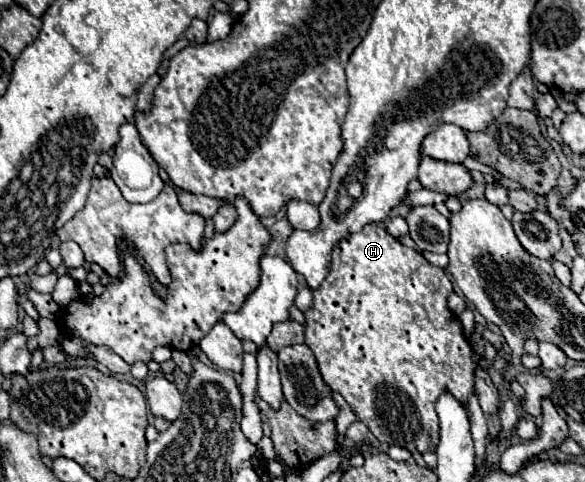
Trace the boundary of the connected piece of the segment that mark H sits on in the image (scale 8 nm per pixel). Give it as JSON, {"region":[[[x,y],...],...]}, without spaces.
{"region":[[[371,223],[365,225],[359,233],[351,233],[349,237],[345,237],[343,241],[339,241],[333,249],[333,261],[331,261],[331,271],[327,273],[323,285],[313,293],[313,307],[305,313],[307,325],[305,325],[305,343],[313,349],[315,359],[319,363],[319,371],[323,373],[323,379],[327,381],[327,385],[331,385],[333,391],[341,393],[343,399],[351,405],[353,413],[357,415],[357,419],[361,419],[369,431],[379,439],[385,441],[389,445],[399,445],[409,449],[411,453],[427,453],[427,451],[435,451],[437,441],[439,441],[439,419],[435,413],[435,403],[443,393],[451,393],[459,403],[467,405],[469,395],[473,393],[473,385],[475,385],[475,369],[477,369],[477,361],[473,359],[473,351],[469,345],[467,335],[463,333],[461,321],[457,319],[457,315],[447,307],[447,297],[453,291],[451,279],[445,273],[445,269],[433,267],[429,261],[423,259],[423,255],[415,249],[409,249],[405,245],[401,245],[395,237],[391,237],[381,223]]]}

